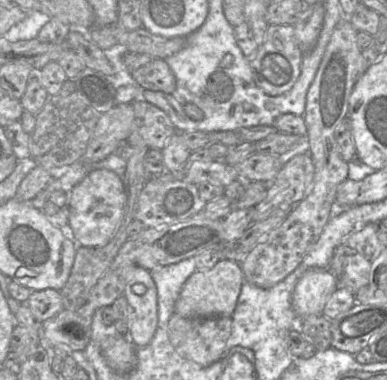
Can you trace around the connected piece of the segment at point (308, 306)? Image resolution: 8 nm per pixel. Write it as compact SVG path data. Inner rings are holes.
M329 269L307 270L298 280L292 296L292 307L298 319L322 314L336 288L337 280Z

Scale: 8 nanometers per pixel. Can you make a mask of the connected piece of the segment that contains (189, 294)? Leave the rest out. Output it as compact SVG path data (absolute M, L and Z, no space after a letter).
M219 260L211 269L196 270L185 282L174 306L174 314L184 318L231 317L244 283L240 264Z

